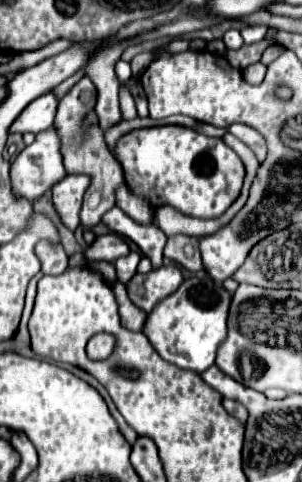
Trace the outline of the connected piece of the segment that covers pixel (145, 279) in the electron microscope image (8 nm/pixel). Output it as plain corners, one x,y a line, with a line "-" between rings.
163,265
161,269
149,271
145,275
133,275
131,281
127,283
127,293
129,299
149,313
165,295
173,293
183,281
183,275
177,267
173,265

